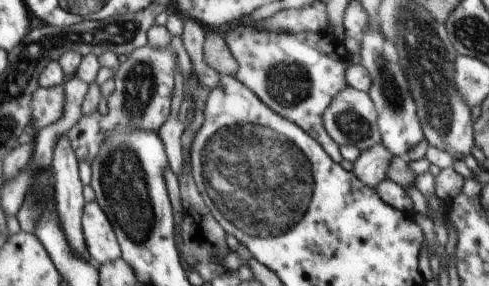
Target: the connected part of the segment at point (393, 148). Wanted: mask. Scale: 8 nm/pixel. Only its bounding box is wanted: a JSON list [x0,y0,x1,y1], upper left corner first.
[360,24,424,157]

